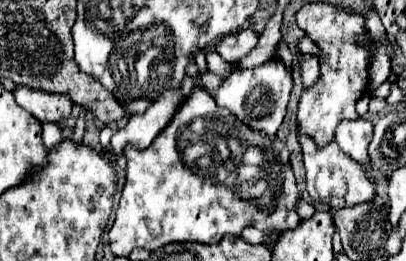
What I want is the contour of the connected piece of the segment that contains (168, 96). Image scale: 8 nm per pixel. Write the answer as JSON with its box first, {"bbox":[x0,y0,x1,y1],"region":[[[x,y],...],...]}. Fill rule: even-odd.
{"bbox":[111,70,223,156],"region":[[[211,70],[201,72],[199,78],[189,78],[189,76],[187,76],[187,78],[183,80],[183,86],[179,86],[179,88],[175,88],[175,90],[167,90],[165,94],[161,94],[143,114],[131,116],[129,122],[127,122],[127,126],[121,128],[121,130],[117,130],[117,132],[113,134],[113,138],[111,138],[111,146],[113,146],[111,156],[119,156],[121,150],[123,150],[123,146],[125,146],[127,142],[135,144],[135,148],[139,148],[139,150],[151,146],[151,142],[153,142],[153,140],[161,134],[161,130],[171,122],[171,118],[173,118],[173,114],[177,112],[177,108],[189,98],[189,94],[191,94],[195,88],[203,88],[203,90],[207,90],[211,96],[215,96],[217,90],[219,90],[219,86],[221,86],[221,82],[223,82],[223,78],[217,76],[217,74],[213,74]]]}

